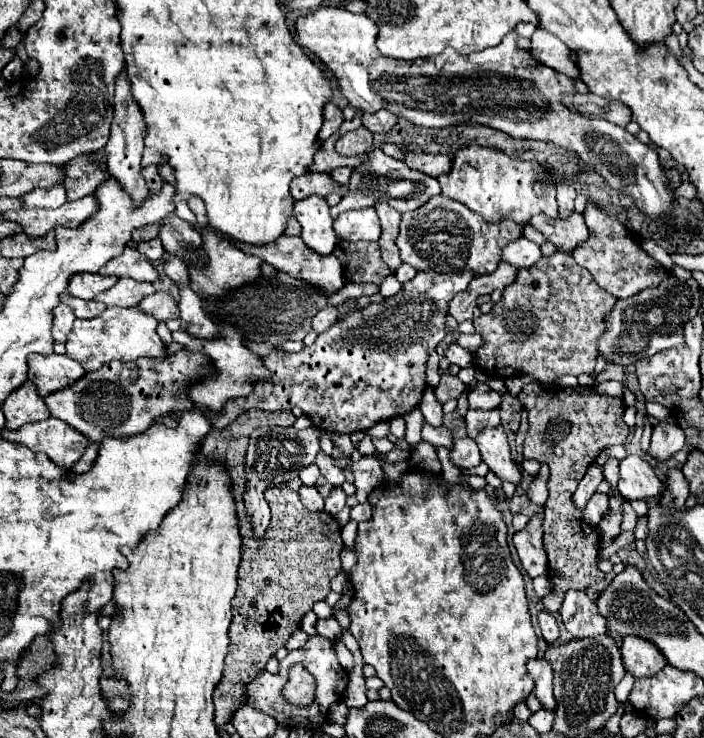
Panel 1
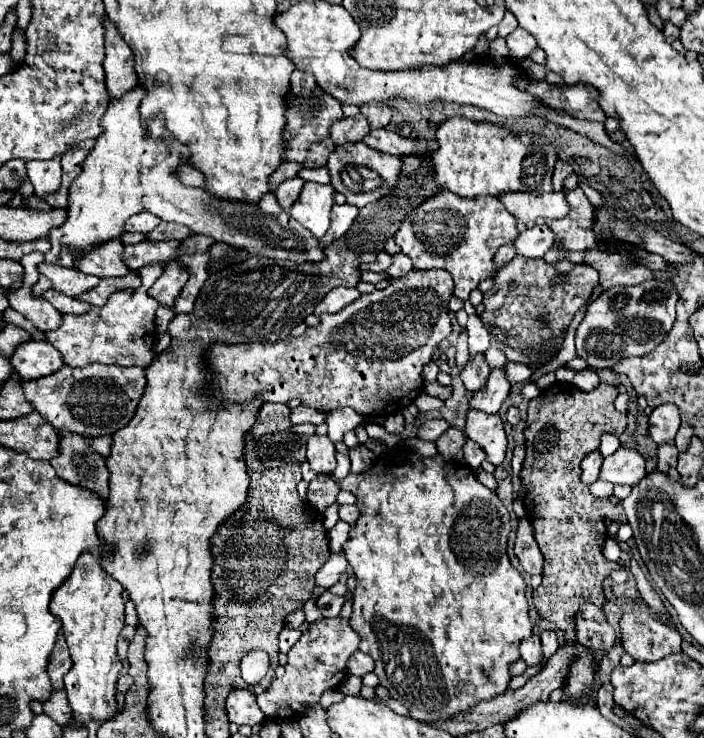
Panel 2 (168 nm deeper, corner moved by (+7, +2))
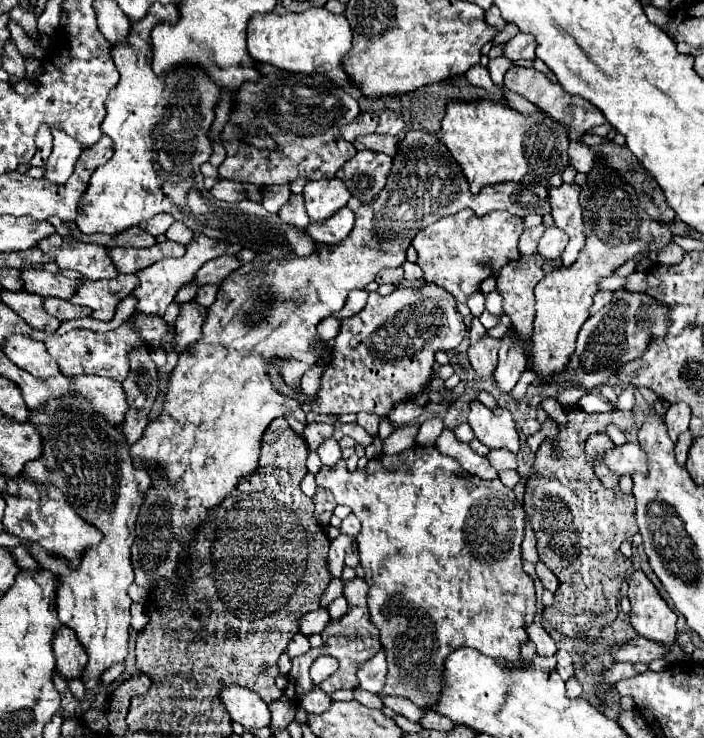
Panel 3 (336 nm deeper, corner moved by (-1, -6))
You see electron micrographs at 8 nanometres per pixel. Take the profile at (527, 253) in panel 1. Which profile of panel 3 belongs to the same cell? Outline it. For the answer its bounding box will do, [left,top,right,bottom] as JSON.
[537,228,569,258]

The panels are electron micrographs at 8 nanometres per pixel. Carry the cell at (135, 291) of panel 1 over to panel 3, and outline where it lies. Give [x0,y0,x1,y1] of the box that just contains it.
[71,274,139,320]

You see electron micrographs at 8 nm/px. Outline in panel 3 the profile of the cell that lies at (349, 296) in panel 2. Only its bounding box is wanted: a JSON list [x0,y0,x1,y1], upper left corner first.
[335,290,367,318]

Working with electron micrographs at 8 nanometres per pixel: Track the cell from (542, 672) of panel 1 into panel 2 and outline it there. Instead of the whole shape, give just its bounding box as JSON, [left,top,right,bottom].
[521,636,543,666]

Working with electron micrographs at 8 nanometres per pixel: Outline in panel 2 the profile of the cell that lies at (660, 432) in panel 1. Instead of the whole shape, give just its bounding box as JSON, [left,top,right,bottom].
[649,404,679,446]

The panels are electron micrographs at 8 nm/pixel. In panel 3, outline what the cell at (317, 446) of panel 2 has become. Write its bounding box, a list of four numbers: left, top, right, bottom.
[317,438,341,466]

